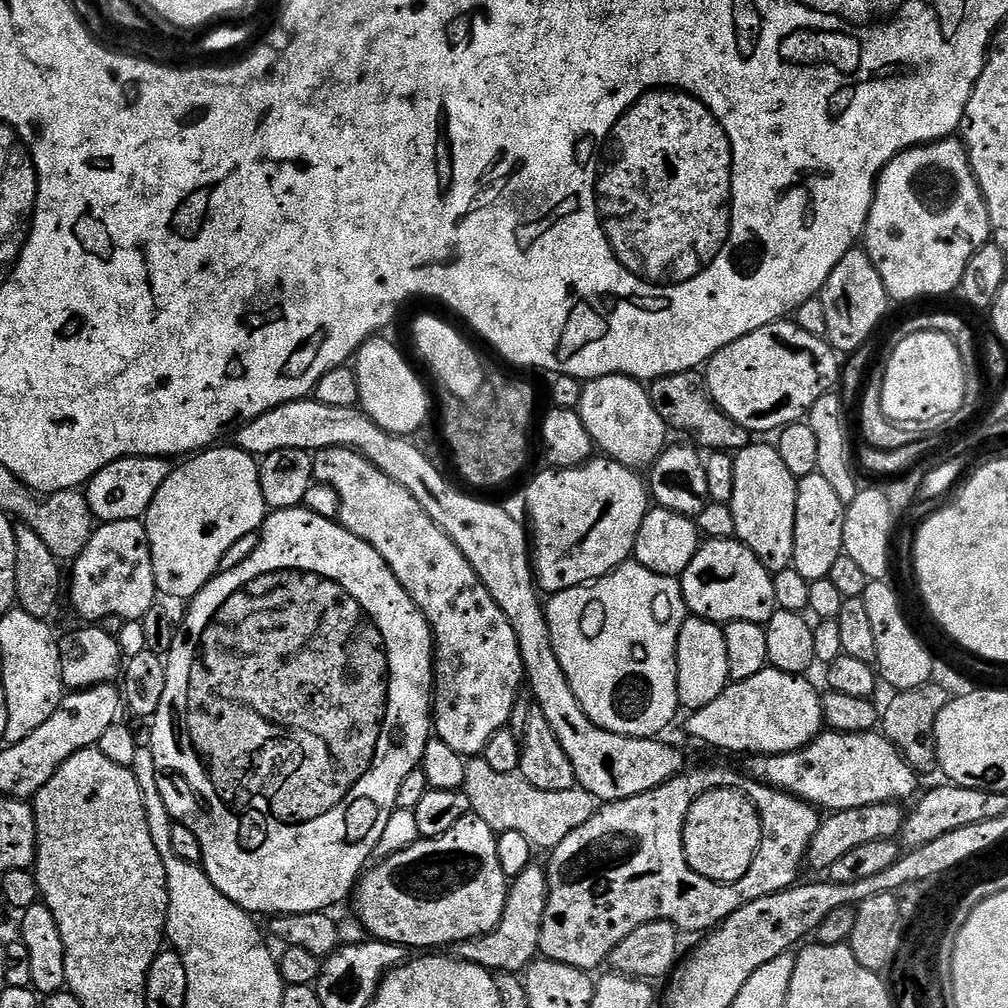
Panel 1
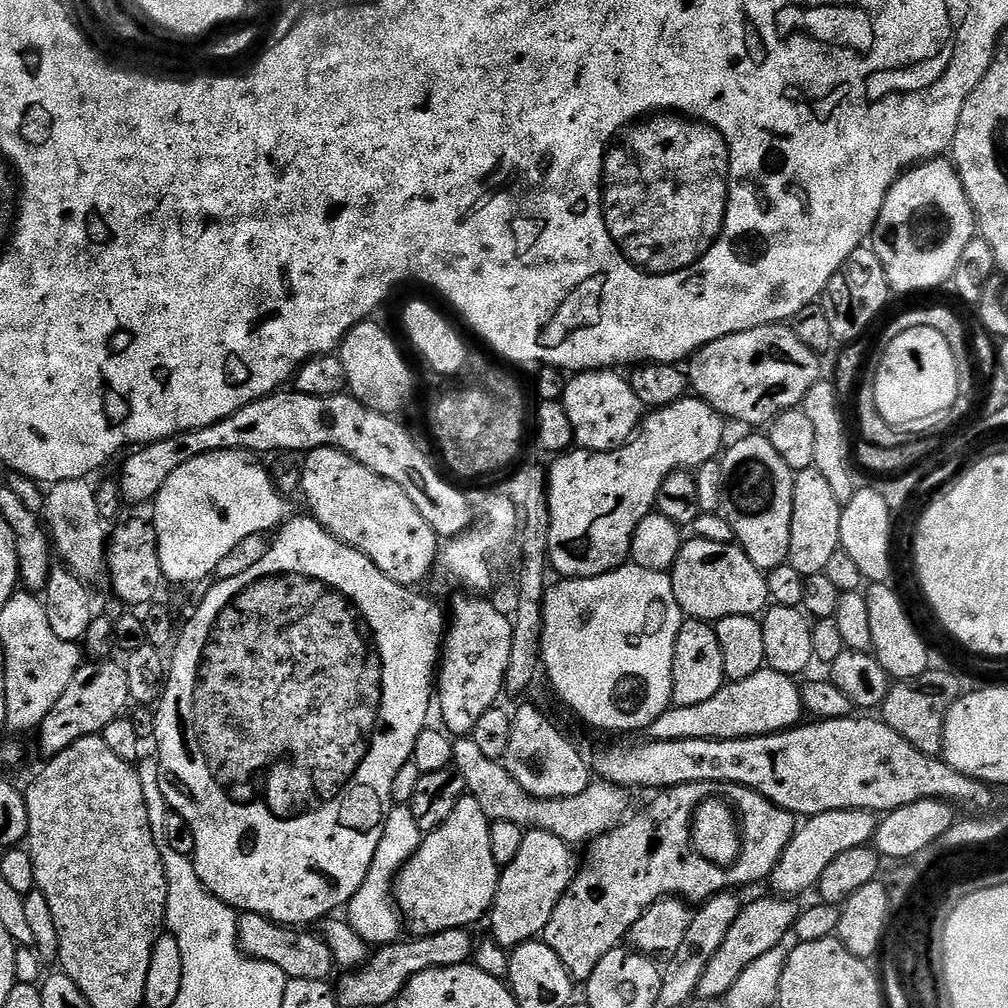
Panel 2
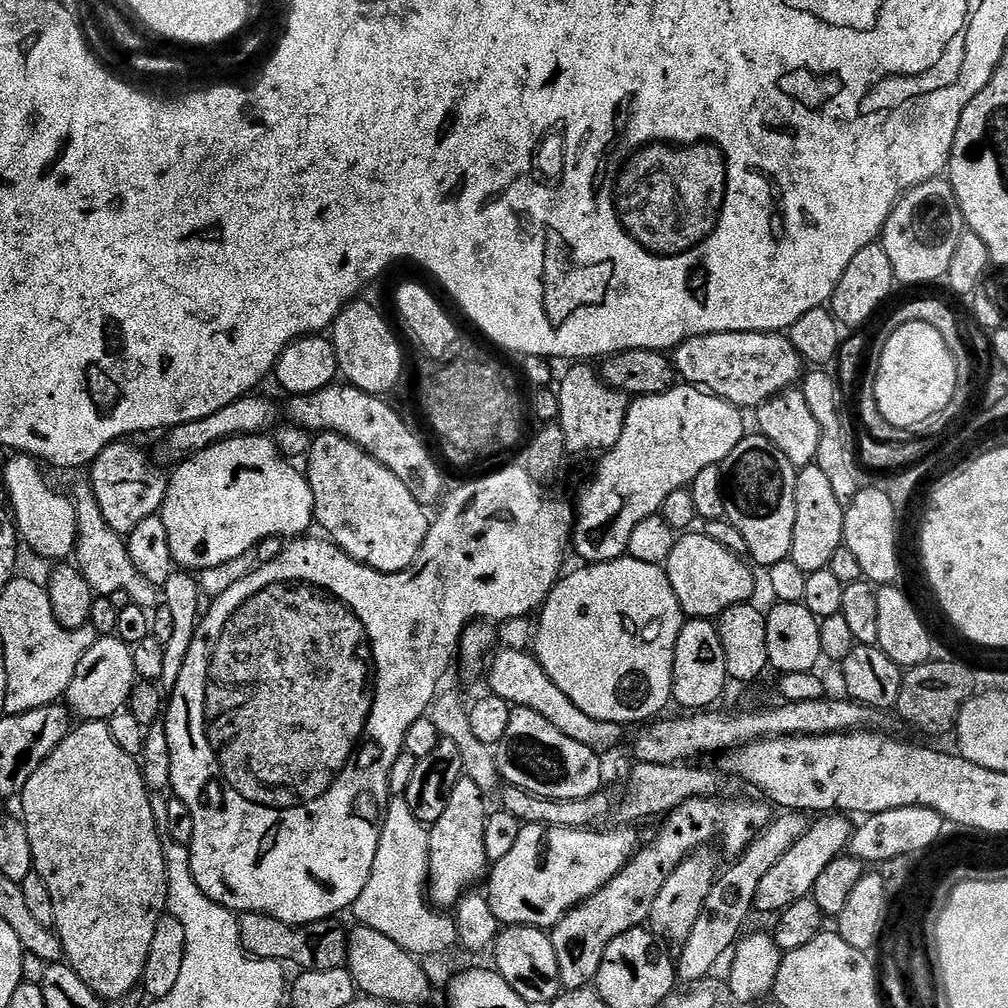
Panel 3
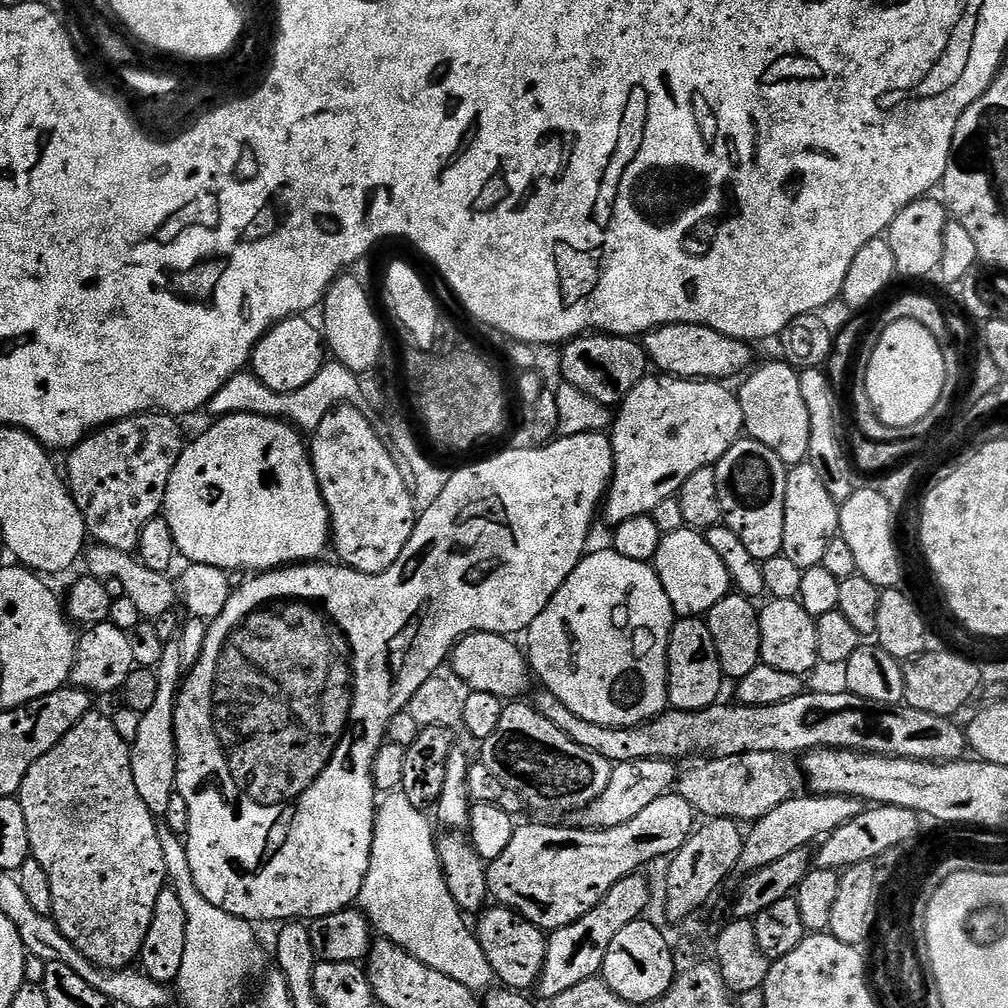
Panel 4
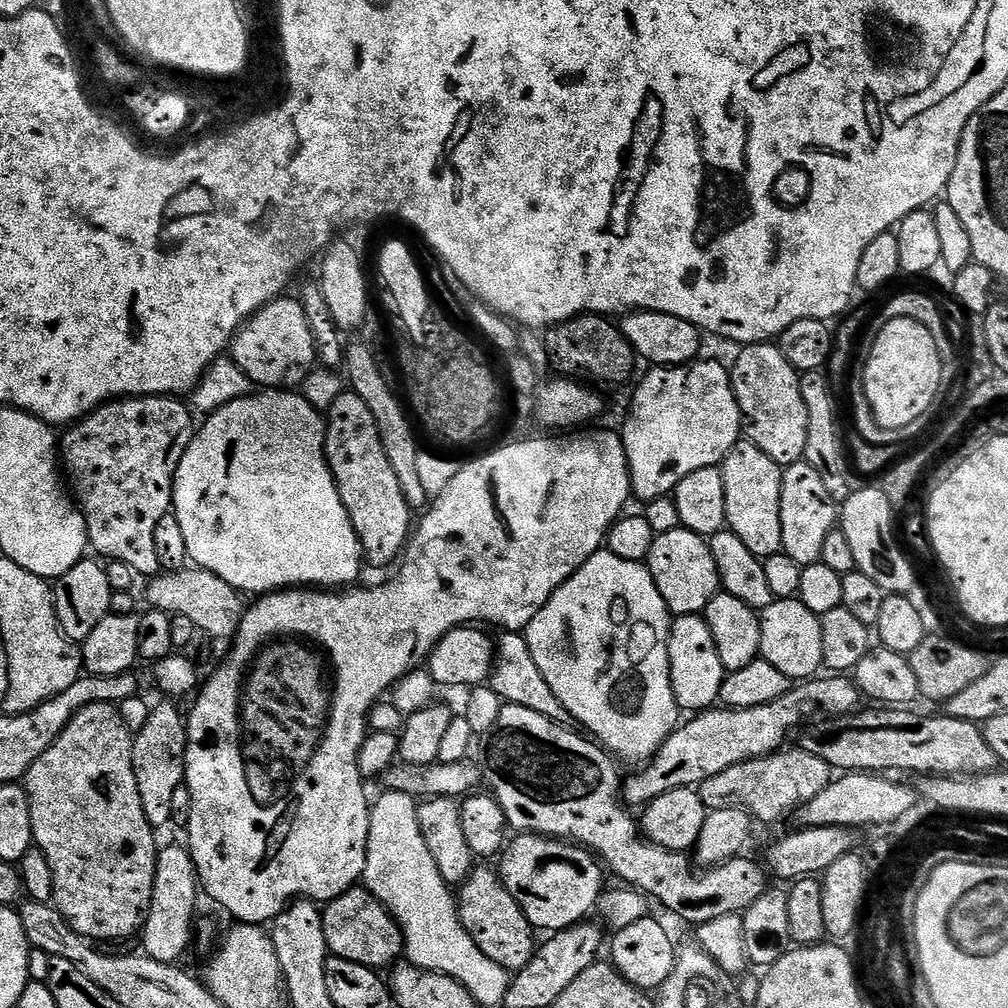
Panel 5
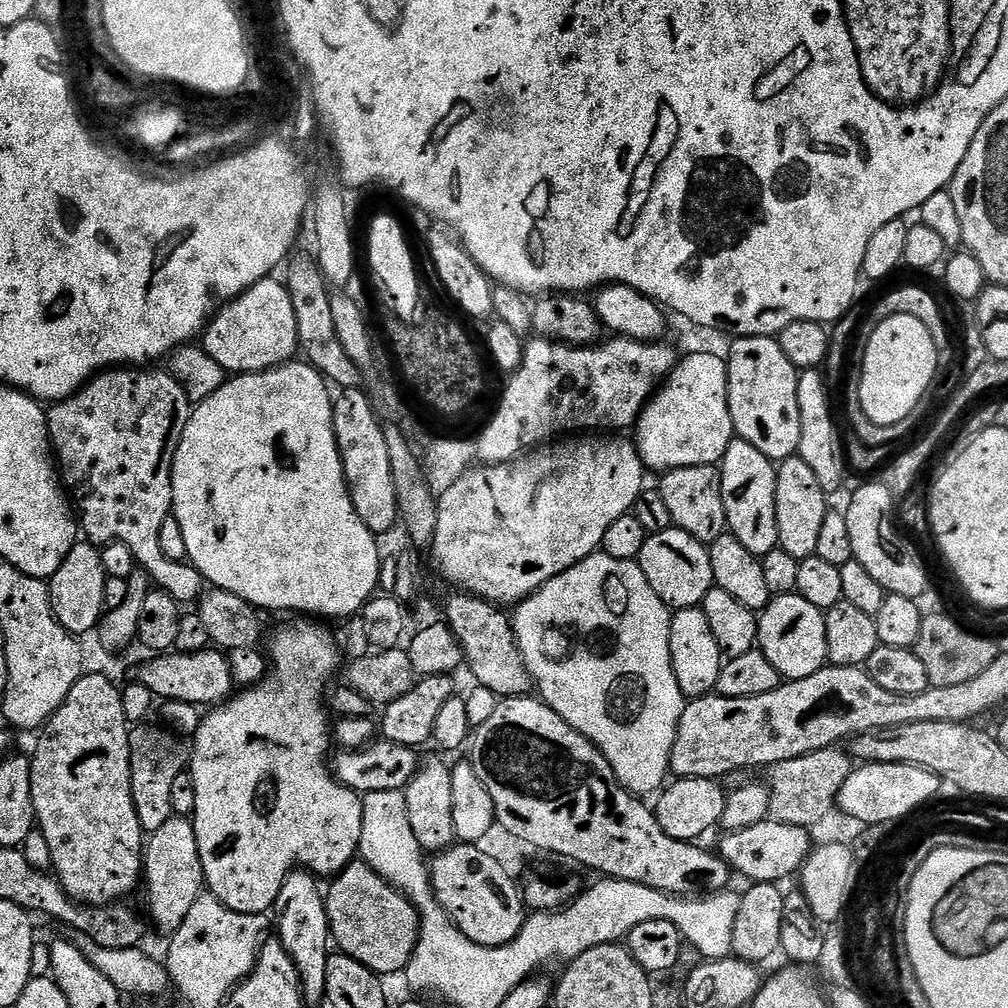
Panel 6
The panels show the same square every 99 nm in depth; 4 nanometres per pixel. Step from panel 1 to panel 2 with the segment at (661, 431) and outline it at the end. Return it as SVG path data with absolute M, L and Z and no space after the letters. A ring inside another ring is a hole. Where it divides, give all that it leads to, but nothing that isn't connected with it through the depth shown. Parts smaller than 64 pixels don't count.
M596 369L575 373L564 385L561 404L571 424L573 441L588 452L612 452L627 444L646 414L644 403L635 394L631 381L613 369Z

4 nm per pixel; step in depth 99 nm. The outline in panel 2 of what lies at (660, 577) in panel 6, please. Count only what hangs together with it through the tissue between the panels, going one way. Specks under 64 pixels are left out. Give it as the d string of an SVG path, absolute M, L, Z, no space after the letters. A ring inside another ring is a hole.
M699 538L685 539L680 545L680 553L670 570L674 598L678 598L678 606L685 617L693 620L715 622L731 616L759 617L769 607L768 578L754 562L745 554L743 548L735 543L723 544Z

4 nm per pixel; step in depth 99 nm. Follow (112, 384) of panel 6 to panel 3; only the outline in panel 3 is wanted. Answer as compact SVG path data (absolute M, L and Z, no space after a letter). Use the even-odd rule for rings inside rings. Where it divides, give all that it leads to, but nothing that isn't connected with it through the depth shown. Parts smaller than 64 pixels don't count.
M117 442L115 444L111 444L110 446L106 446L106 450L102 450L102 454L98 454L98 458L93 460L90 465L90 473L92 472L92 477L90 477L90 483L92 486L92 490L94 492L94 498L98 500L98 510L102 510L102 518L106 520L106 526L110 526L110 530L114 530L119 536L123 536L127 538L130 533L138 526L138 522L142 522L146 518L150 518L151 516L157 515L164 507L164 499L166 498L166 494L168 493L168 481L169 477L167 475L164 476L159 472L161 469L159 467L152 468L153 461L150 459L148 461L148 456L143 452L140 448L135 448L135 443L132 442Z

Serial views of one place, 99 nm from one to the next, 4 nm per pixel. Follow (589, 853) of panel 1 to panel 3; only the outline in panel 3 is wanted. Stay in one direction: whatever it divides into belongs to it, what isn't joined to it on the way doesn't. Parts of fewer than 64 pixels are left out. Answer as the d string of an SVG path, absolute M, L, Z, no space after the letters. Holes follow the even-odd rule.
M695 796L667 813L663 817L664 825L660 833L649 844L647 841L628 861L627 866L610 878L606 886L602 886L602 890L570 910L551 929L554 954L558 954L558 974L565 989L587 988L595 981L602 966L602 954L606 954L606 946L614 942L618 934L626 934L626 930L641 927L647 921L654 898L658 898L658 890L662 890L666 878L674 874L676 867L691 852L705 847L708 841L704 840L720 836L727 859L737 860L748 849L750 842L754 842L754 838L758 838L761 830L774 819L773 809L759 799L724 799Z

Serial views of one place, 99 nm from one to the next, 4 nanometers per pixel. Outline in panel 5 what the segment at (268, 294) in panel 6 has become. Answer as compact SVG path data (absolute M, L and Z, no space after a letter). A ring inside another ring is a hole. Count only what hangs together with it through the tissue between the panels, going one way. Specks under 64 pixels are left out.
M281 298L271 300L262 306L253 316L248 317L240 326L236 337L230 345L230 359L236 363L245 374L252 379L253 385L264 390L292 390L303 385L309 372L317 367L314 334L310 330L310 322L306 318L306 310L300 305L299 299Z

